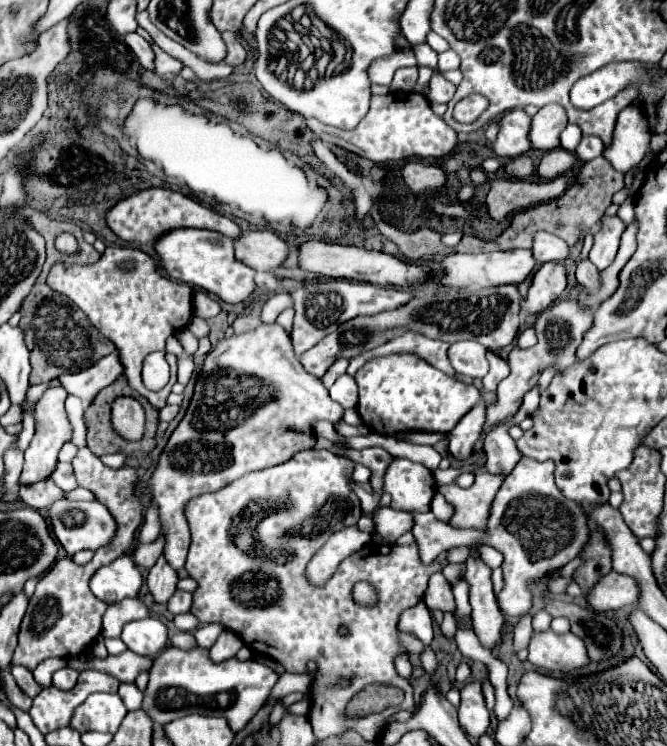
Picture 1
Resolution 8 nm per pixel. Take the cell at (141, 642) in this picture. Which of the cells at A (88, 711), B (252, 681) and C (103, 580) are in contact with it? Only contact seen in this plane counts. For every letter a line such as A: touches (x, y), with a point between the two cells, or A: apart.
A: apart
B: touches (160, 652)
C: apart

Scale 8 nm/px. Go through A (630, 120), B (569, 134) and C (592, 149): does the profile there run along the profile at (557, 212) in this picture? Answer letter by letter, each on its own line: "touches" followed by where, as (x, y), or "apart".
A: touches (613, 166)
B: apart
C: touches (593, 159)

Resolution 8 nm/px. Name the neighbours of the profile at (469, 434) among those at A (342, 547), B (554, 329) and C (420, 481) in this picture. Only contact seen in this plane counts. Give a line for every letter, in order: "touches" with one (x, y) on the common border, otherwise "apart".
A: apart
B: touches (484, 418)
C: apart

